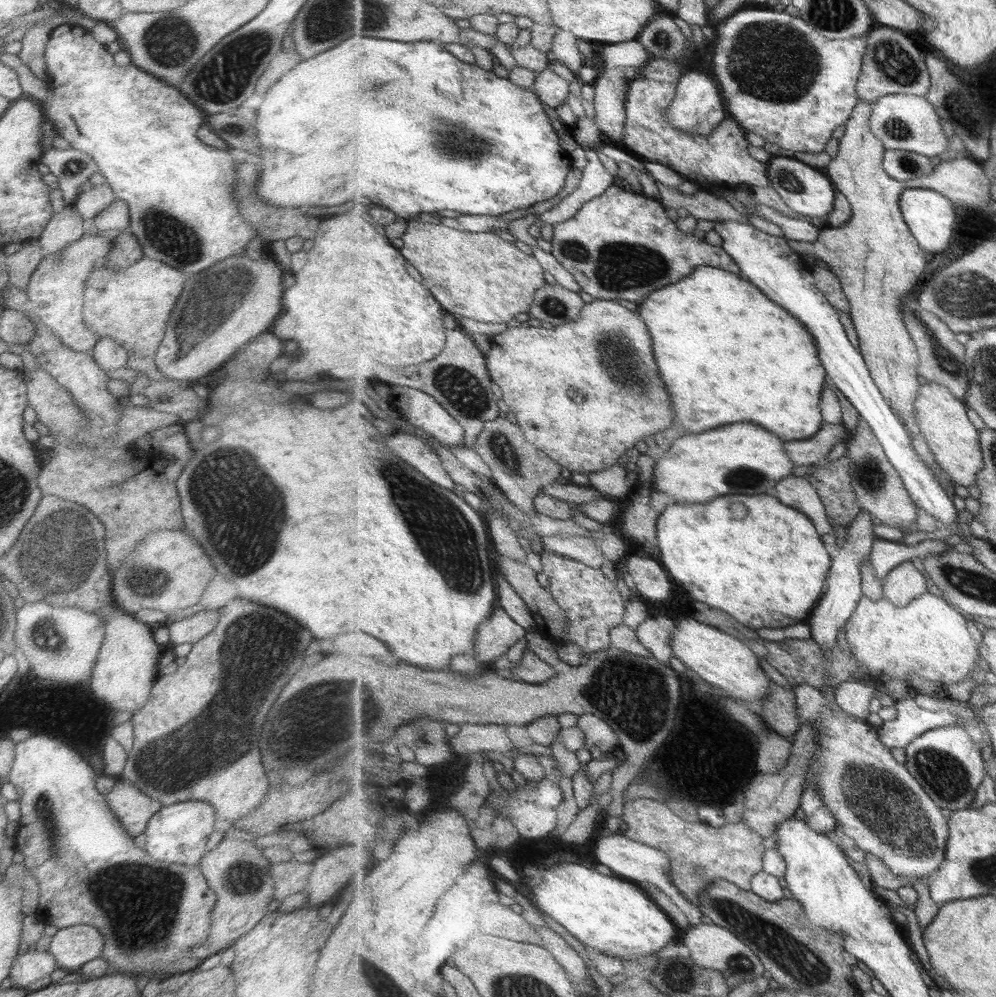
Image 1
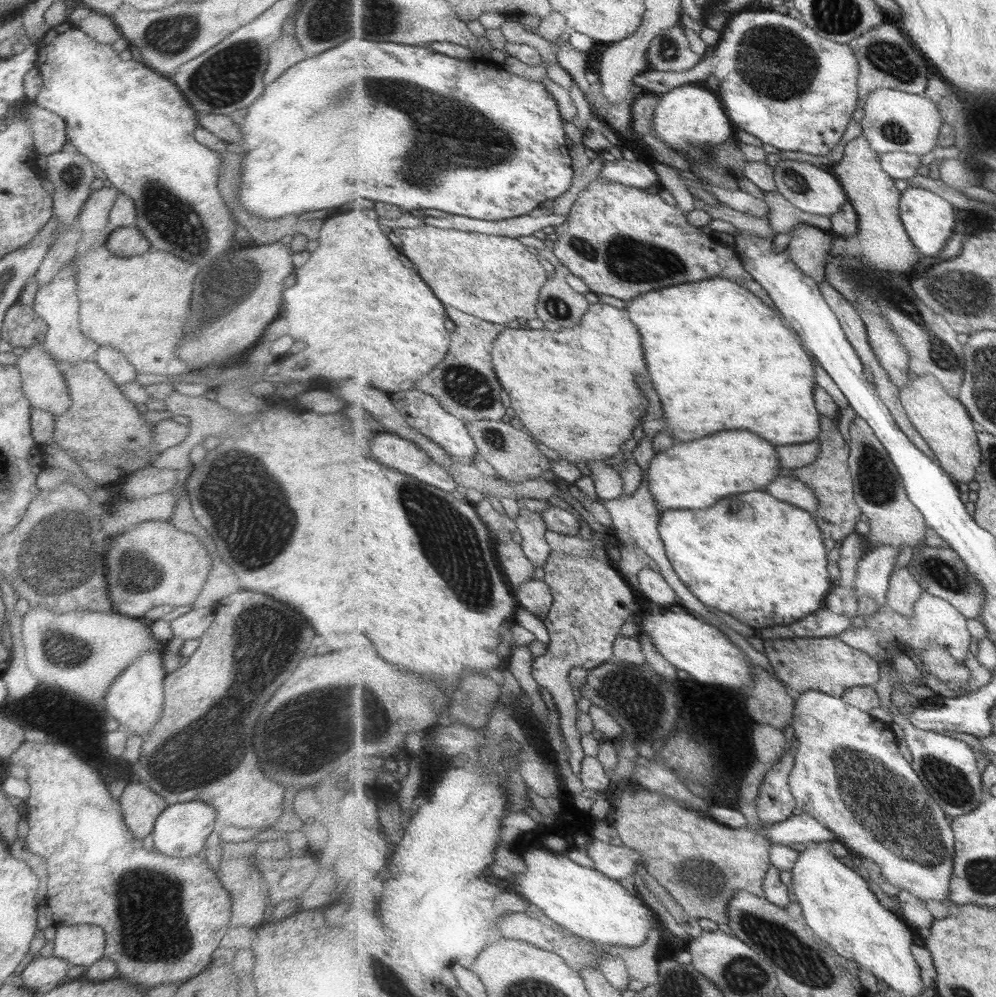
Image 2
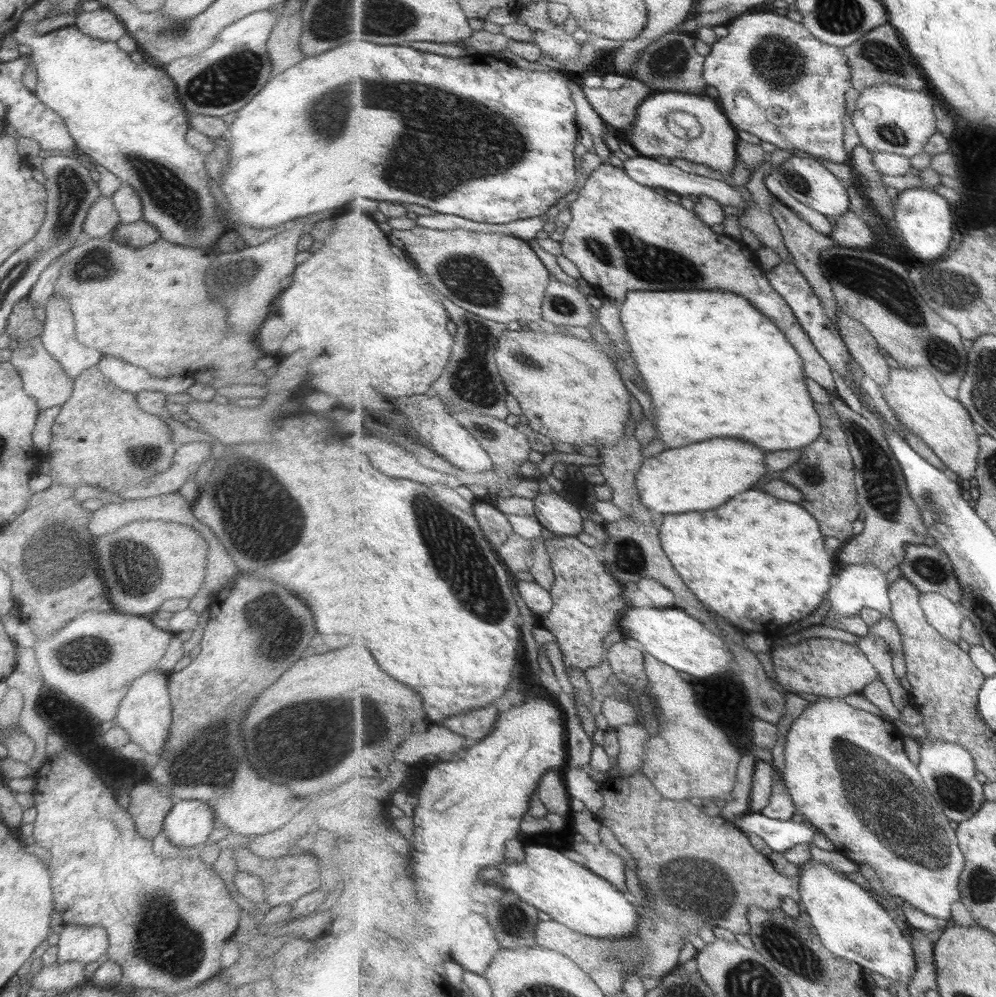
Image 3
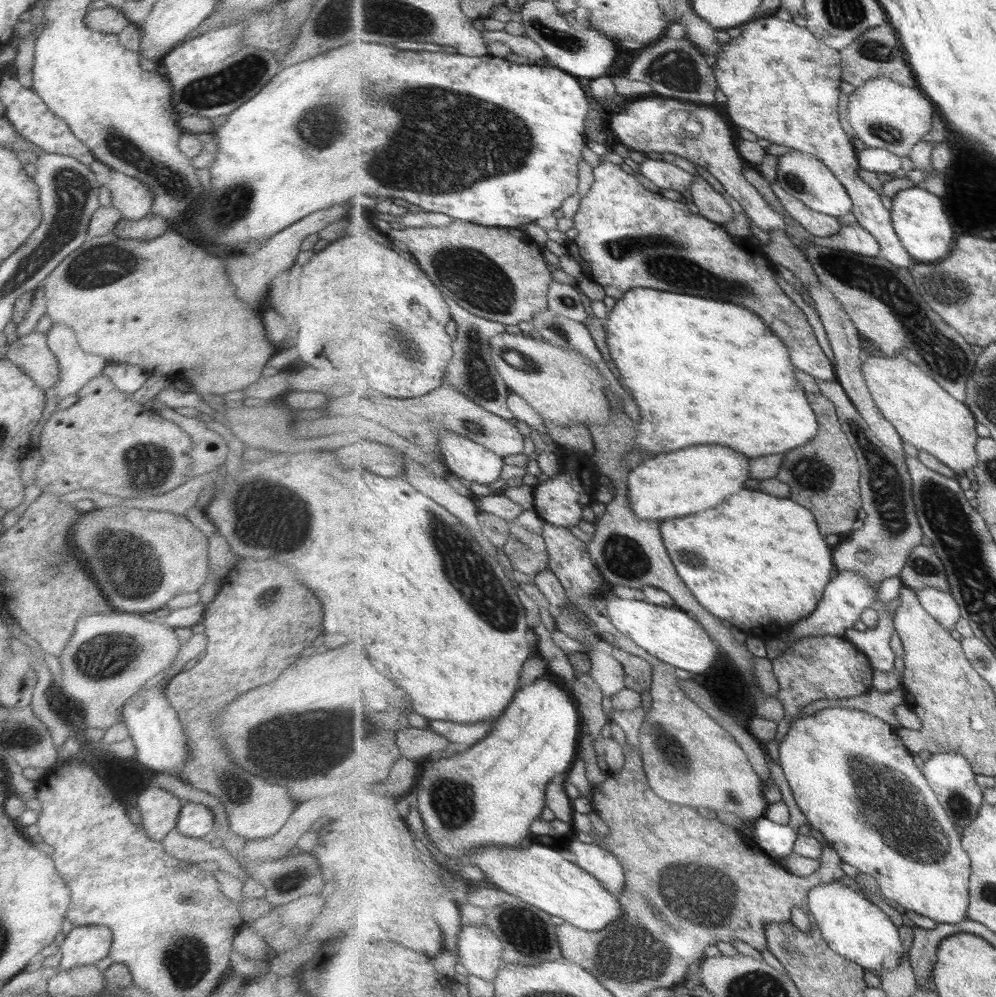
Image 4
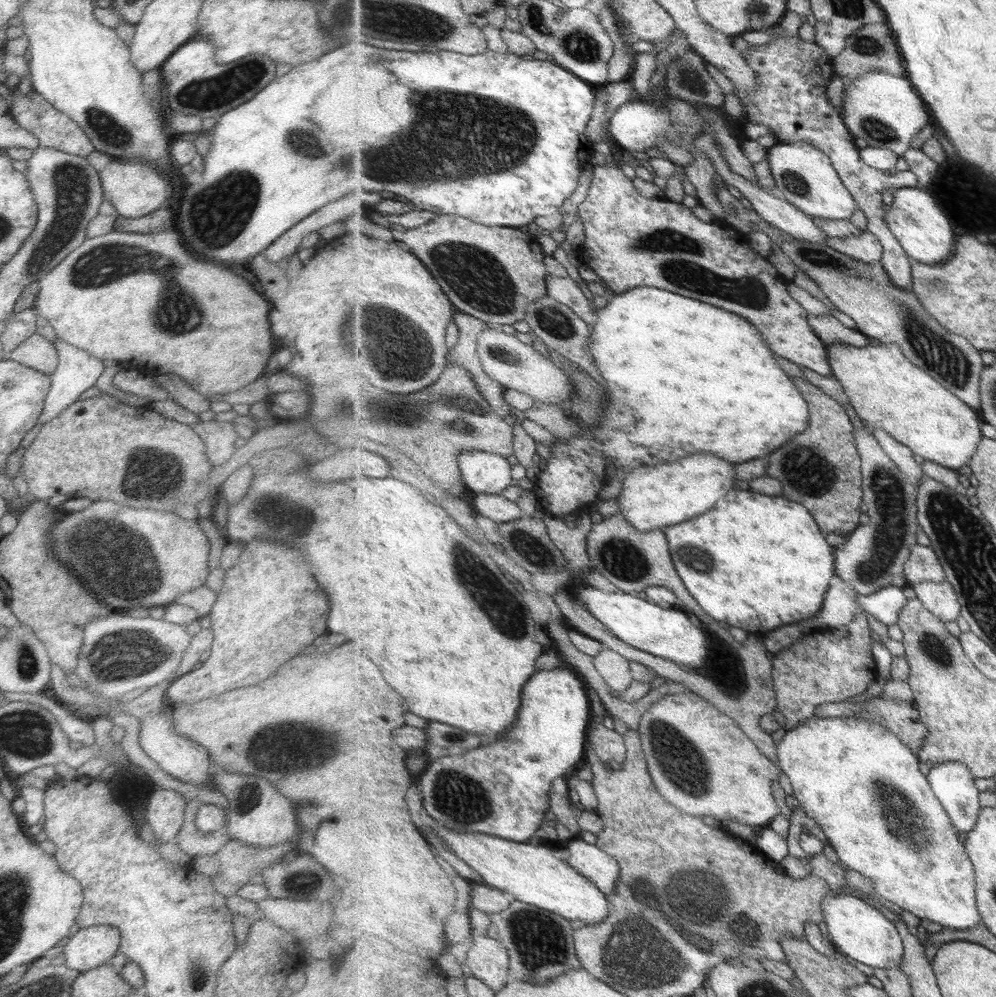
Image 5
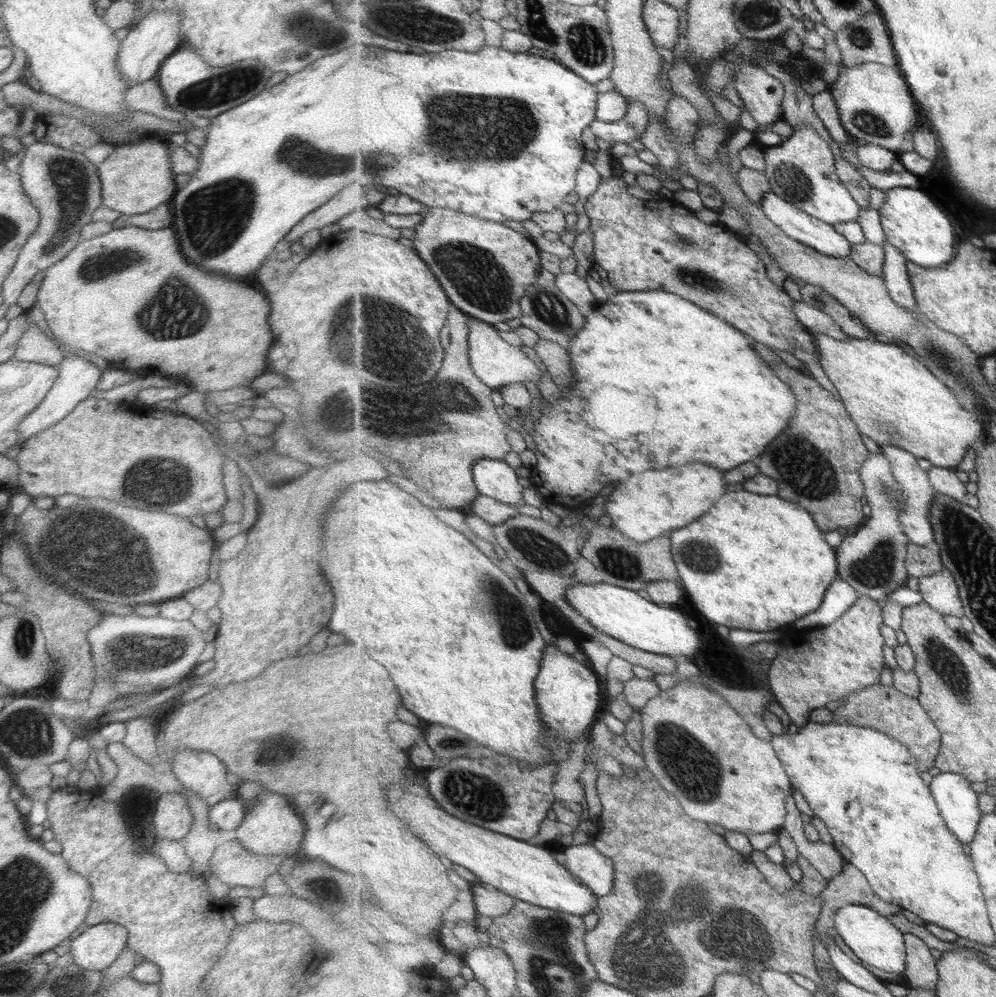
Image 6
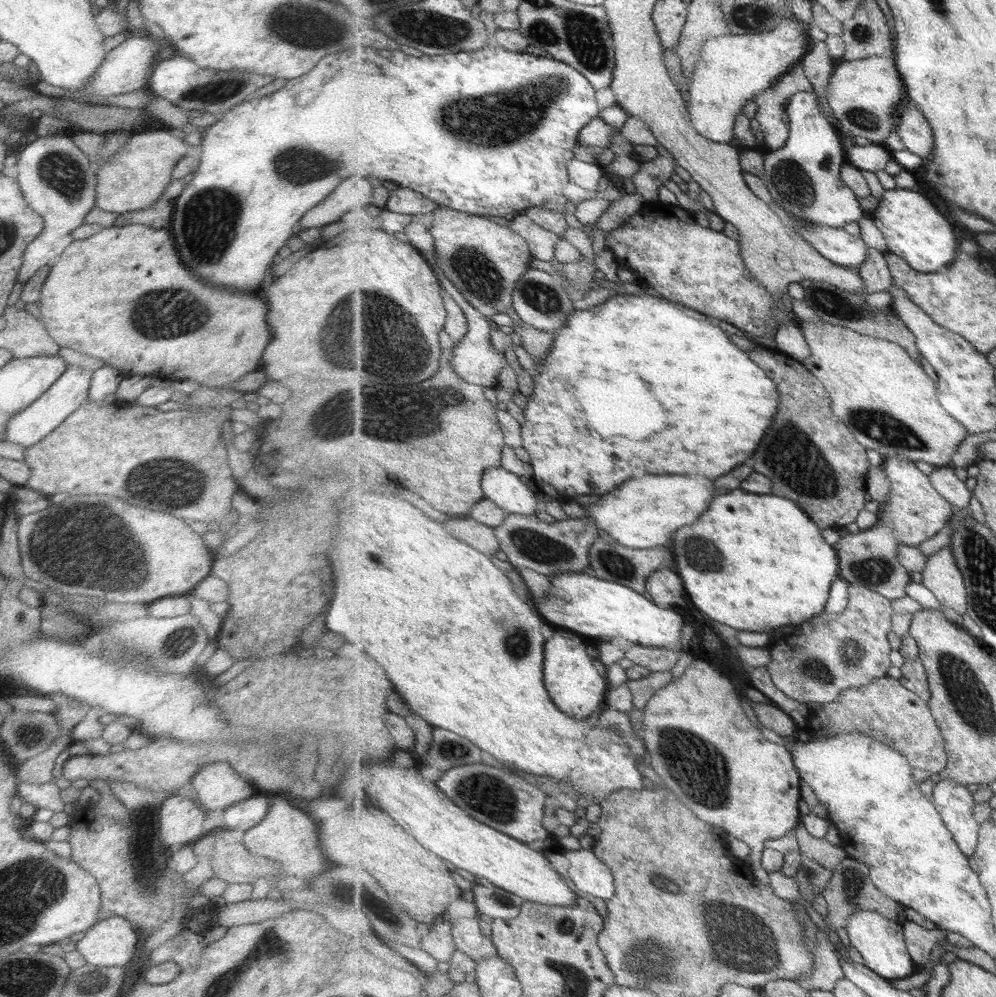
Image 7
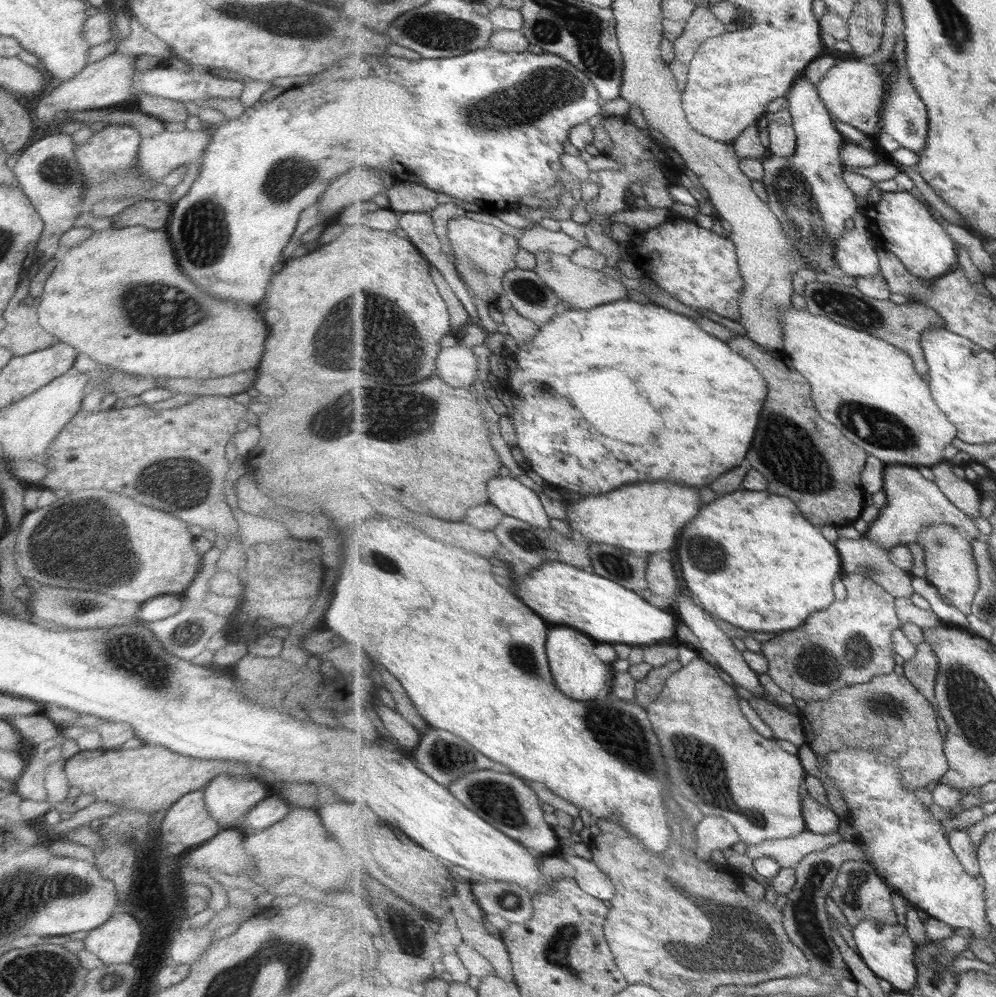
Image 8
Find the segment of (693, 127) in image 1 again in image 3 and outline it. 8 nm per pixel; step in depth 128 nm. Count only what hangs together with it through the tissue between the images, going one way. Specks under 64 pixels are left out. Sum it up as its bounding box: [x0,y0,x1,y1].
[625,91,738,178]

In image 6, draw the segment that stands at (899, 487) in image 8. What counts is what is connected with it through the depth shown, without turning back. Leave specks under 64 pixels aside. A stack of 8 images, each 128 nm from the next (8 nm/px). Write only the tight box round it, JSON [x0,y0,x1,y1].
[881,446,936,546]

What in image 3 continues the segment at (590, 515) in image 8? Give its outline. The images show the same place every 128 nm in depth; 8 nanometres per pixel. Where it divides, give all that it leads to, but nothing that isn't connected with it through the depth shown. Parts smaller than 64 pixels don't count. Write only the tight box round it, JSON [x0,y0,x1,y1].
[637,438,769,515]

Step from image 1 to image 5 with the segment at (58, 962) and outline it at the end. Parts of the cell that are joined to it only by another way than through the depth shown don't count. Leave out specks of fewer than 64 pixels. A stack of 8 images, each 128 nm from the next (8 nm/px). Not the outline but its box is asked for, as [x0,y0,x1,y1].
[62,925,119,974]

